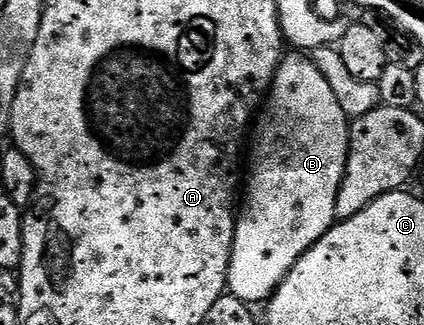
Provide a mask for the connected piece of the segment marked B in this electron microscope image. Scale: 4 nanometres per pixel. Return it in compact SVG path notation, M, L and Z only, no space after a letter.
M285 55L268 89L262 111L255 117L254 131L250 136L252 153L246 156L248 193L242 196L244 209L238 212L228 263L227 291L231 295L244 300L249 306L256 306L259 300L267 301L298 262L298 258L306 255L337 223L334 202L338 198L348 161L349 131L350 118L342 106L338 106L338 98L334 98L330 82L322 78L322 70L318 70L311 55Z

